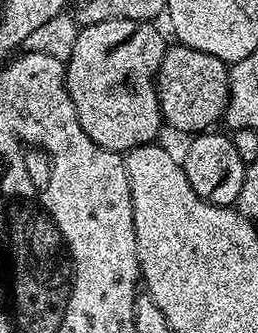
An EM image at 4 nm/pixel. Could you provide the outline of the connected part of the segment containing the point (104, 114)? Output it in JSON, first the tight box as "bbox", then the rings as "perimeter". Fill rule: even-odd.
{"bbox":[65,21,167,153],"perimeter":[[[99,21],[85,23],[75,37],[75,49],[71,49],[71,57],[65,63],[65,88],[75,105],[75,113],[79,117],[79,125],[83,125],[83,133],[108,151],[128,153],[136,147],[154,142],[157,134],[163,131],[161,106],[157,96],[157,74],[167,50],[167,42],[153,28],[152,22]]]}

